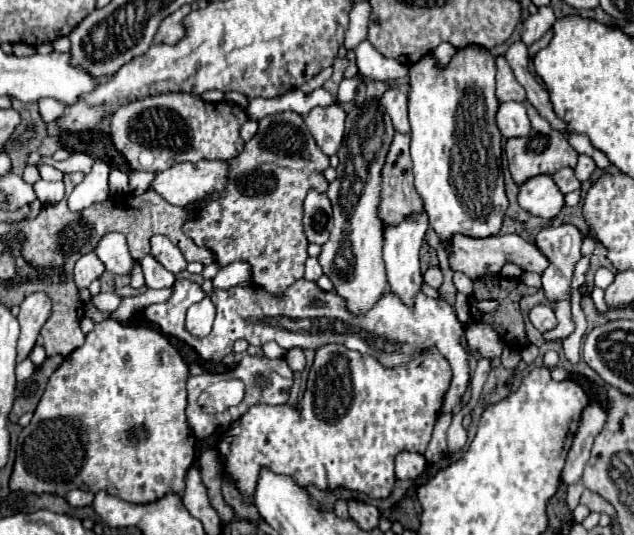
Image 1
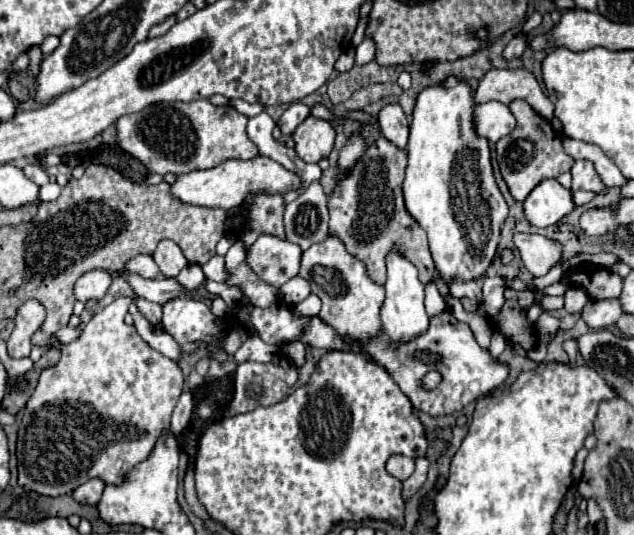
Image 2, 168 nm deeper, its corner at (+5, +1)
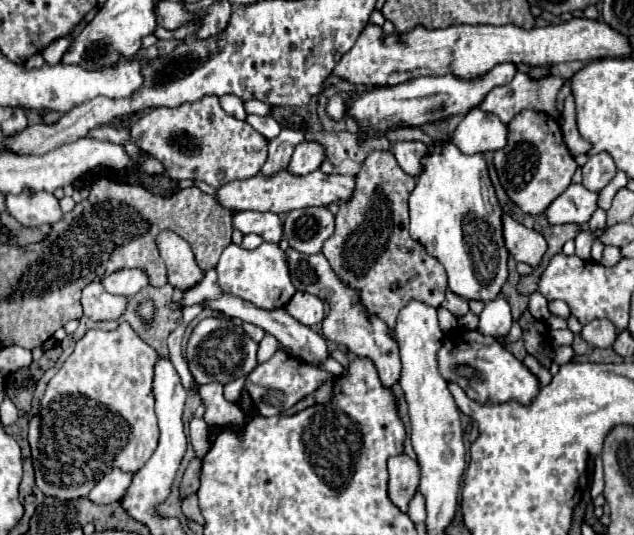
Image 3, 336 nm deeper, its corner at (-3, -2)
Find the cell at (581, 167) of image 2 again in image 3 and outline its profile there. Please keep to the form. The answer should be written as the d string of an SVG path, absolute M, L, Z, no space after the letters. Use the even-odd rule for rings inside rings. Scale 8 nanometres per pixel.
M606 152L590 156L590 160L582 166L582 178L584 178L582 184L592 192L600 192L614 176L616 176L614 160Z

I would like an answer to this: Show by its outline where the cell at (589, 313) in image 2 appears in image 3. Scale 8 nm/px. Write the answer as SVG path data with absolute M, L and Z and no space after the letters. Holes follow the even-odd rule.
M606 318L602 320L592 320L582 328L582 338L590 344L590 346L598 346L598 348L608 348L614 344L616 340L616 326L612 326L612 322L608 322Z

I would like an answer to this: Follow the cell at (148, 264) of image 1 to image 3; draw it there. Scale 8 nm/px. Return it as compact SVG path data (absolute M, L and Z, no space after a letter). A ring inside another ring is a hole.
M132 268L132 270L118 270L118 272L110 274L102 284L110 294L132 296L132 294L138 294L150 282L148 282L148 274L144 270Z

